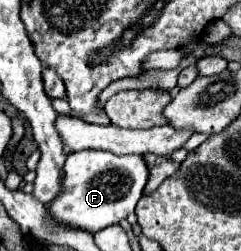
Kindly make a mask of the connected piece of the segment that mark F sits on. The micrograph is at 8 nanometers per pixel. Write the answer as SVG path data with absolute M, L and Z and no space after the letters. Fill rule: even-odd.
M105 150L71 152L63 170L63 194L49 204L49 212L61 224L79 226L91 234L127 218L143 196L143 188L149 178L143 156L117 156Z

